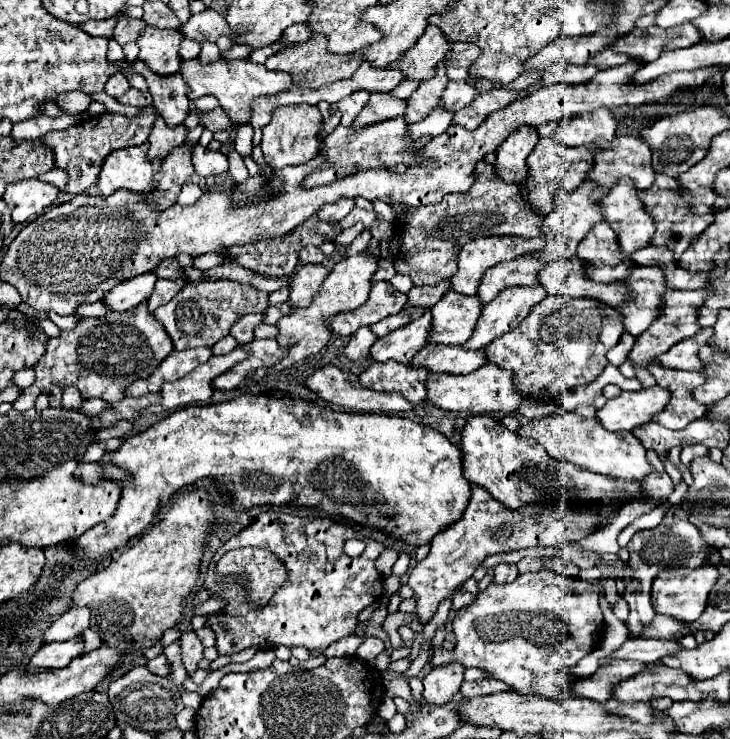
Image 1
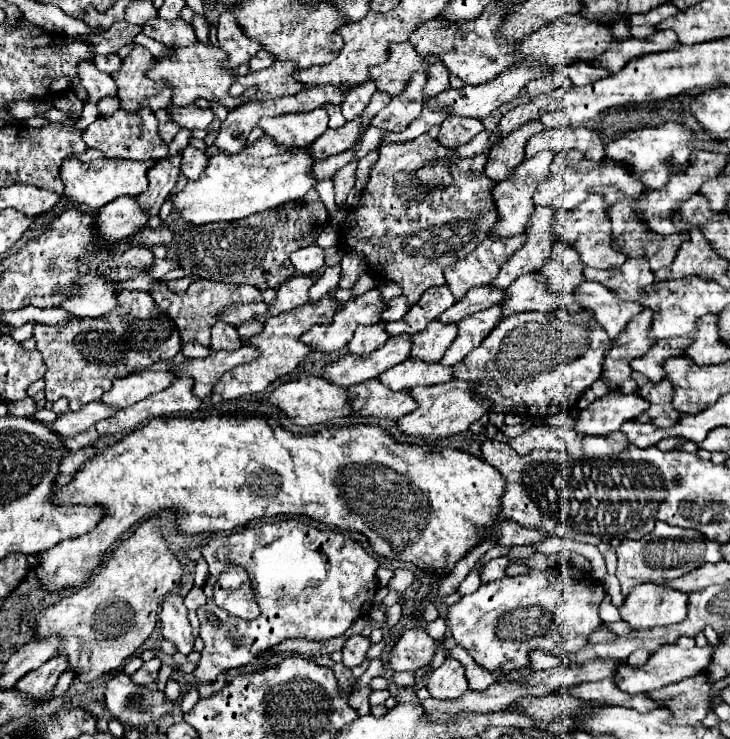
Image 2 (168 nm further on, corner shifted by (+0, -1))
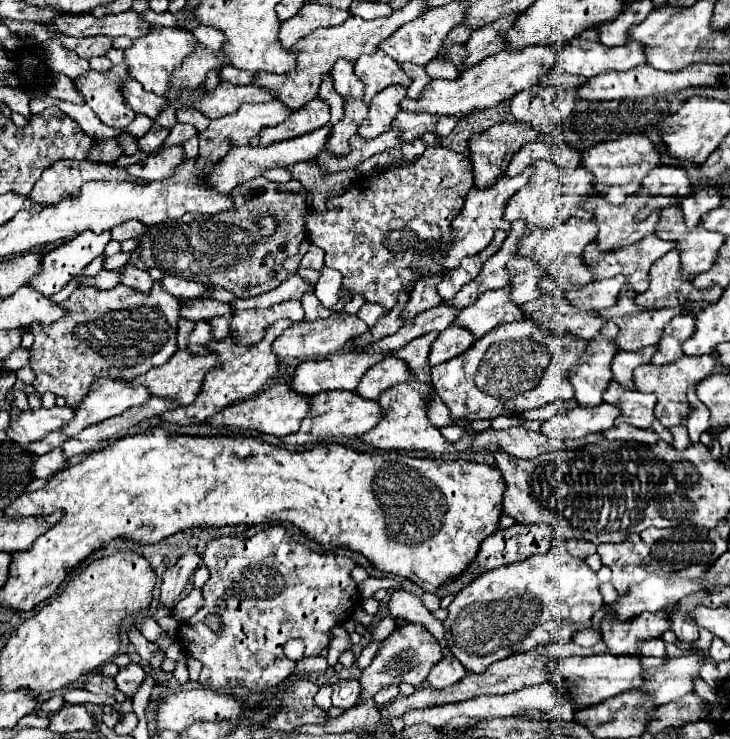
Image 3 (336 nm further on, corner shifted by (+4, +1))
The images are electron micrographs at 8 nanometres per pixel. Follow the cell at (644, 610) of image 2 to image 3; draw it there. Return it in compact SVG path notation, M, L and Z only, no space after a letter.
M664 612L642 614L636 622L608 622L602 620L602 640L612 656L640 656L640 642L660 638L668 628L670 620Z

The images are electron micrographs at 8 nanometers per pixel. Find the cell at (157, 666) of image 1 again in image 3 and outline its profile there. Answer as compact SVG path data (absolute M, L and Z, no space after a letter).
M132 662L132 664L128 664L128 666L124 666L124 668L118 670L118 674L114 676L114 682L116 682L118 690L122 690L126 696L134 698L136 692L138 692L138 688L144 682L144 670L142 670L140 664Z

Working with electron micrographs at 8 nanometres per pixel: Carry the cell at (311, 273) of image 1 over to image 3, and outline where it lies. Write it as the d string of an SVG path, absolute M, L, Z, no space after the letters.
M288 300L274 304L266 310L242 310L236 312L230 322L232 342L242 346L254 346L264 338L264 330L270 328L276 320L286 318L292 322L304 320L304 310L298 300Z

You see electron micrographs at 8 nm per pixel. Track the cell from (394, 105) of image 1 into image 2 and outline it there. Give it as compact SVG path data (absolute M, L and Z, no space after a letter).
M358 116L356 120L346 122L342 128L336 130L326 130L324 136L320 136L312 148L316 148L316 152L320 152L320 156L332 156L332 154L340 154L348 148L354 146L356 138L362 132L362 116Z

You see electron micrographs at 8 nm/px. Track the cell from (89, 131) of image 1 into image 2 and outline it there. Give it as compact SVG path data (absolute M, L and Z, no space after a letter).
M150 108L138 110L116 110L110 116L98 116L84 132L82 140L86 146L100 150L106 158L132 158L132 160L148 160L148 158L164 158L168 154L168 144L158 134L158 120Z

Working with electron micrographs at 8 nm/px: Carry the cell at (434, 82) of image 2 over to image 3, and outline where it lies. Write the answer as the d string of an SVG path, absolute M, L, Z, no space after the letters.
M404 64L402 70L406 72L406 76L412 80L412 84L408 86L408 92L406 92L406 98L416 98L420 94L420 90L428 84L430 76L426 74L424 66L412 66L412 64Z

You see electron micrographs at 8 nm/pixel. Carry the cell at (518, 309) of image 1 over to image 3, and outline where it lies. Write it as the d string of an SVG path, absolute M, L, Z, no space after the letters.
M450 326L448 330L440 332L438 338L434 340L430 356L428 356L430 366L442 364L442 362L446 362L446 360L450 360L450 358L466 352L472 346L472 342L474 342L474 338L466 330Z

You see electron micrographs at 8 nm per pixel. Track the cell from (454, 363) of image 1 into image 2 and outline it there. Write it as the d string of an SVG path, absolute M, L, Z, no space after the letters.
M408 358L402 364L396 364L388 372L382 372L380 382L392 390L406 390L414 386L432 386L454 380L454 368L444 366L442 362L424 362L420 358Z

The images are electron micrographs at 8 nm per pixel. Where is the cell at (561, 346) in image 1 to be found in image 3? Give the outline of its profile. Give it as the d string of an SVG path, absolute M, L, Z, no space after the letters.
M510 322L492 330L492 334L478 338L464 354L432 368L434 392L450 410L452 424L494 420L498 416L520 416L530 408L540 408L554 400L572 400L572 384L568 382L568 366L584 354L584 342L578 338L544 338L532 322Z

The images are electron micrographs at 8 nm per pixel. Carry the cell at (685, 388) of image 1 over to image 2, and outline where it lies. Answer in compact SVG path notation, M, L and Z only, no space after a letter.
M636 372L638 380L638 392L646 400L650 400L648 412L638 416L636 420L640 422L652 422L656 426L672 426L678 424L680 412L672 408L672 398L674 398L674 386L670 380L660 380L660 382L648 382L640 372Z

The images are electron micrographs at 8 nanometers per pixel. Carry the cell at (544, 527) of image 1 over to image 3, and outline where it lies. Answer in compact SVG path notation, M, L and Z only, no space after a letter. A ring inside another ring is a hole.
M409 623L403 628L396 629L384 642L380 642L378 654L374 656L372 664L366 670L362 670L362 676L358 680L360 686L362 686L358 704L362 704L368 698L372 698L384 686L400 684L400 682L412 684L414 688L422 686L426 676L430 674L432 666L436 662L440 662L440 658L442 658L442 646L438 644L438 640L421 624ZM402 652L410 652L412 656L399 656ZM392 668L396 669L396 672L392 672Z

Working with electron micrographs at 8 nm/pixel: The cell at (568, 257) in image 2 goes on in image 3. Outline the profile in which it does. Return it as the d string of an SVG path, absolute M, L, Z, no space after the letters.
M512 258L506 264L506 270L510 272L510 300L518 306L524 302L536 300L540 296L538 290L538 280L540 280L540 270L532 266L532 262L524 262L524 258Z

